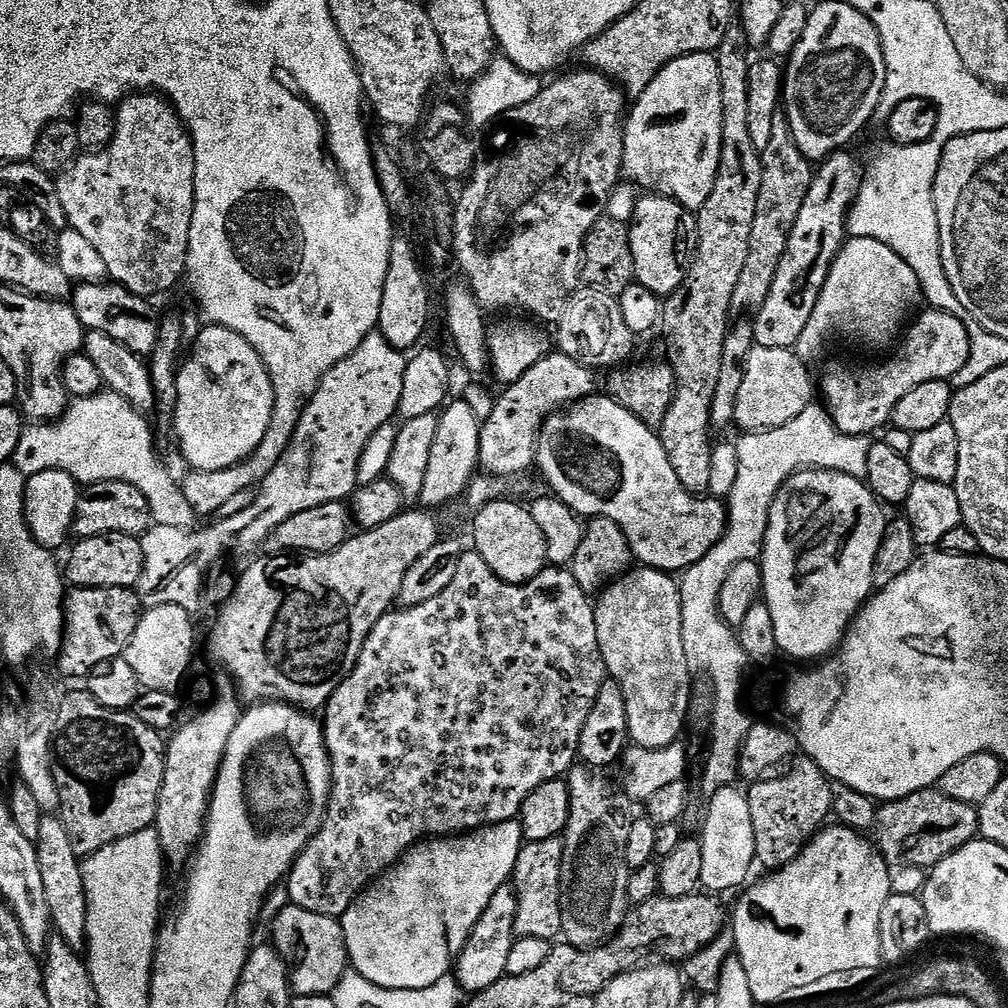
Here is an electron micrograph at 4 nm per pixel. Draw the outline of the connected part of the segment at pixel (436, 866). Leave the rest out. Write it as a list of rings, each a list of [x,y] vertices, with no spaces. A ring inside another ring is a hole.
[[[515,819],[454,836],[428,838],[409,848],[390,871],[376,877],[339,917],[355,975],[390,990],[422,990],[444,979],[453,971],[456,957],[490,906],[490,898],[512,880],[512,871],[525,843],[519,819]]]

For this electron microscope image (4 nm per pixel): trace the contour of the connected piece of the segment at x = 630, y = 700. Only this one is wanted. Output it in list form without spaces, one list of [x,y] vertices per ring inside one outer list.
[[[634,568],[608,584],[599,593],[600,601],[595,601],[598,646],[604,659],[605,673],[622,686],[631,743],[642,748],[666,748],[681,739],[679,736],[683,734],[684,723],[688,720],[688,707],[692,704],[694,684],[686,662],[686,646],[682,642],[680,585],[669,573],[660,572],[657,568]]]

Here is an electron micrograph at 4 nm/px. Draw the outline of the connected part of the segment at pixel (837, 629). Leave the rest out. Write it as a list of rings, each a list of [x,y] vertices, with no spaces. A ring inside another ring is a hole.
[[[806,468],[803,472],[794,473],[778,490],[778,494],[770,506],[770,518],[768,519],[768,529],[764,539],[764,551],[761,552],[758,563],[761,568],[761,576],[764,579],[762,600],[768,609],[770,618],[774,618],[774,638],[776,639],[776,647],[781,653],[785,652],[792,660],[819,662],[833,655],[836,649],[839,648],[845,634],[852,627],[852,621],[860,615],[861,608],[868,603],[874,592],[872,579],[874,578],[875,559],[878,556],[884,531],[889,523],[886,517],[884,518],[884,511],[886,511],[885,505],[876,499],[872,489],[868,487],[861,477],[847,476],[841,472],[831,472],[821,468]]]

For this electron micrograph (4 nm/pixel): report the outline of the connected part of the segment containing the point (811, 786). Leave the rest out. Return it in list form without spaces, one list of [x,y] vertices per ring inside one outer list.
[[[803,763],[796,772],[789,771],[773,780],[755,781],[746,792],[756,839],[756,860],[768,870],[785,868],[797,860],[809,840],[825,827],[824,819],[833,811],[833,785],[817,764]]]

